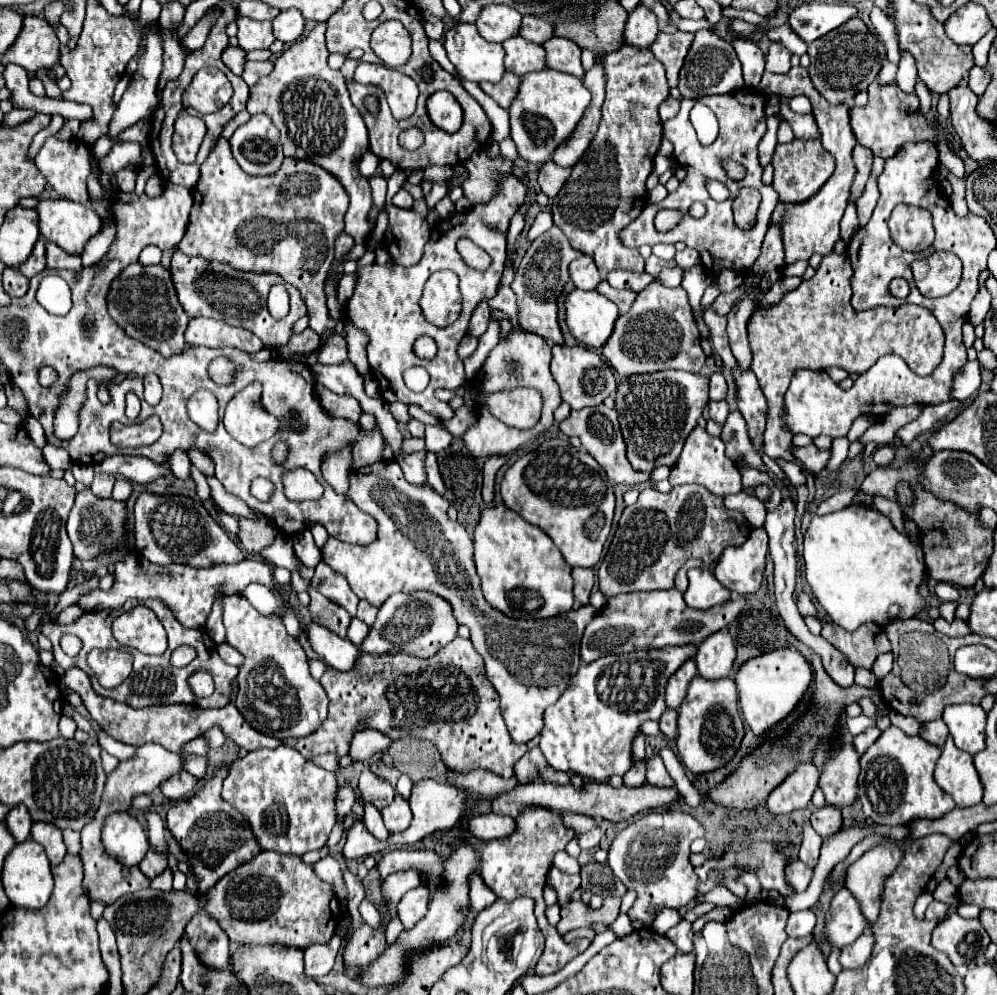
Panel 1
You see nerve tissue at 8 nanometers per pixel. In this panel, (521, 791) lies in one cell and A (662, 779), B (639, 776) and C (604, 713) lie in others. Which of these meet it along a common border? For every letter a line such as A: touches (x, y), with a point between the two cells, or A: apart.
A: touches (660, 786)
B: touches (635, 786)
C: touches (596, 780)

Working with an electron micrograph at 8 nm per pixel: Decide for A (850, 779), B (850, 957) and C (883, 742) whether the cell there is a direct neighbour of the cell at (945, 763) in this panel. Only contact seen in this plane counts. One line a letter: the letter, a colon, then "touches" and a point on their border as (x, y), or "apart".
A: apart
B: apart
C: touches (939, 785)

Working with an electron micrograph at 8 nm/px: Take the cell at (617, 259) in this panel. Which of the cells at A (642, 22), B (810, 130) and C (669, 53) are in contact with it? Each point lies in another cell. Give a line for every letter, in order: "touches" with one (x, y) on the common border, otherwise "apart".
A: touches (635, 45)
B: apart
C: touches (663, 66)

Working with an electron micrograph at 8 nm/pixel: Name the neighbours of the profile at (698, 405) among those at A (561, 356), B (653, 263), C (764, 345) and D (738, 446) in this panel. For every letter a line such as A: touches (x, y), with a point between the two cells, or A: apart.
A: touches (616, 386)
B: apart
C: apart
D: apart

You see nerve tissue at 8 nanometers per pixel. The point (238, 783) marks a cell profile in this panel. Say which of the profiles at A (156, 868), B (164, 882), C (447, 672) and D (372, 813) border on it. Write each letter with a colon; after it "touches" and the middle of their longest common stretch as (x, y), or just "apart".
A: apart
B: apart
C: touches (297, 751)
D: apart

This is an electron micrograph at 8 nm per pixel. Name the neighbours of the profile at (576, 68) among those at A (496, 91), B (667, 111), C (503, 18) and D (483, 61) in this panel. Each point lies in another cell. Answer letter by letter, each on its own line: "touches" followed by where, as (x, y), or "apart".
A: apart
B: apart
C: apart
D: apart

